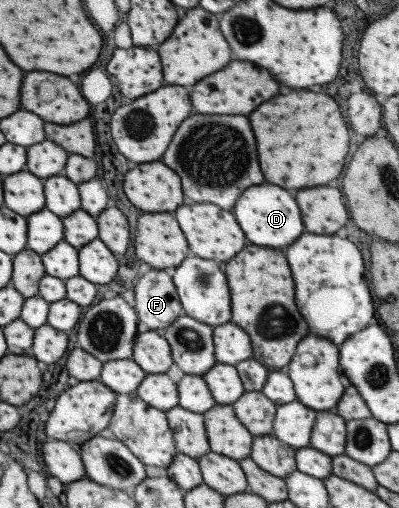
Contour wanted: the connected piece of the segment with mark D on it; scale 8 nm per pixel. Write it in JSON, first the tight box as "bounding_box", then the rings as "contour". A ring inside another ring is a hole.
{"bounding_box":[233,184,303,248],"contour":[[[261,184],[261,186],[251,186],[243,190],[243,194],[237,198],[233,206],[233,216],[243,230],[245,238],[255,244],[255,246],[267,246],[267,248],[281,248],[291,244],[301,232],[303,232],[303,222],[299,218],[295,200],[289,196],[287,190],[271,184]]]}

